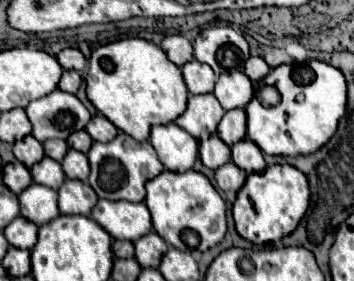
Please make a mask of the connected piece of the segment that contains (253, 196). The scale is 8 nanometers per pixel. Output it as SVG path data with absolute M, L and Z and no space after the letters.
M290 164L268 166L262 172L248 174L244 186L238 192L234 202L234 222L238 234L252 244L276 242L294 232L298 222L304 218L306 208L310 206L310 186L306 176Z

